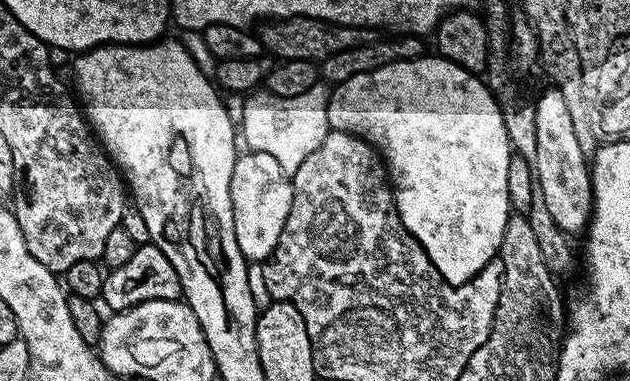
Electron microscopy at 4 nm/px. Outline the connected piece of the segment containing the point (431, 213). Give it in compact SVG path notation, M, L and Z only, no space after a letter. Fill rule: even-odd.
M426 54L420 60L395 62L371 70L367 74L355 74L355 78L347 78L347 82L336 85L332 89L326 110L327 122L332 131L346 132L357 136L360 140L367 141L372 148L377 149L381 159L385 161L387 175L393 189L393 201L403 226L423 246L427 258L431 258L435 270L439 270L439 274L446 284L454 286L465 284L471 278L475 278L475 274L479 274L483 270L483 266L487 266L487 262L494 260L500 250L504 227L507 226L511 215L509 195L507 194L507 166L511 155L511 145L507 138L501 105L498 104L496 96L489 91L484 79L478 78L474 73L449 60L441 59L436 54Z

